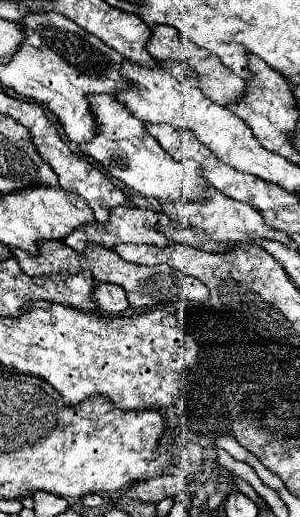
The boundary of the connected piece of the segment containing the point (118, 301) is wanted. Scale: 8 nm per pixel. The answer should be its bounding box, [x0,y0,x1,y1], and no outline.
[95,283,129,315]

